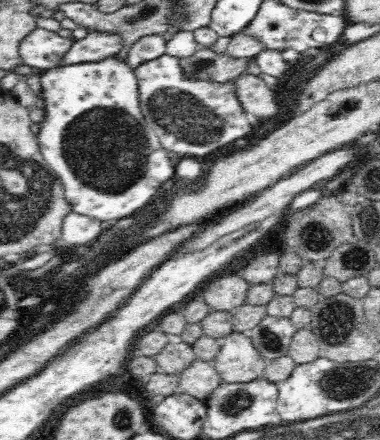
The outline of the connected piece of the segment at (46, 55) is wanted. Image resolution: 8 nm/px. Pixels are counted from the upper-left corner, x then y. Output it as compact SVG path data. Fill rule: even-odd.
M36 28L19 46L22 63L34 70L52 70L64 63L75 39L58 36L56 31Z

